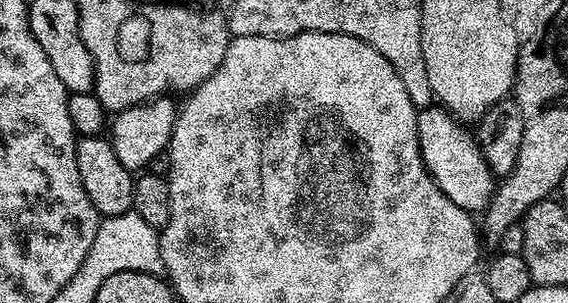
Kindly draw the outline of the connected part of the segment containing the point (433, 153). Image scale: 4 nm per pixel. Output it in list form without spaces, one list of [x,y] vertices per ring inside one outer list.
[[[441,105],[423,107],[418,112],[418,140],[426,171],[448,201],[465,211],[481,213],[494,195],[496,176],[488,169],[477,138],[466,131],[469,130]]]

